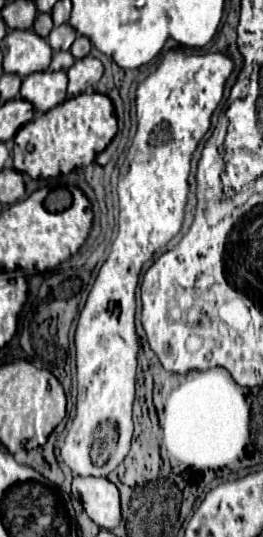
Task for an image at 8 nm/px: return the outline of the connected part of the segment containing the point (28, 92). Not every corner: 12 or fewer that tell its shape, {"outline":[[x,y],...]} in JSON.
{"outline":[[66,72],[26,76],[20,96],[38,112],[62,104]]}

